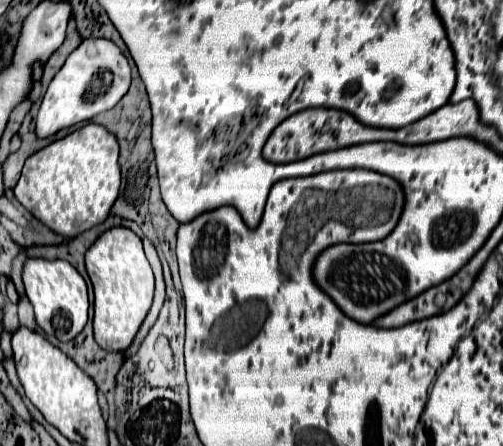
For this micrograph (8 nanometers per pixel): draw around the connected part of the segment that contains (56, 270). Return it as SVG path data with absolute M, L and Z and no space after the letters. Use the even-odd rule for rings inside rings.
M27 259L23 269L25 295L35 309L37 325L51 337L67 343L79 335L87 323L87 285L79 271L69 261L47 261L47 259Z

